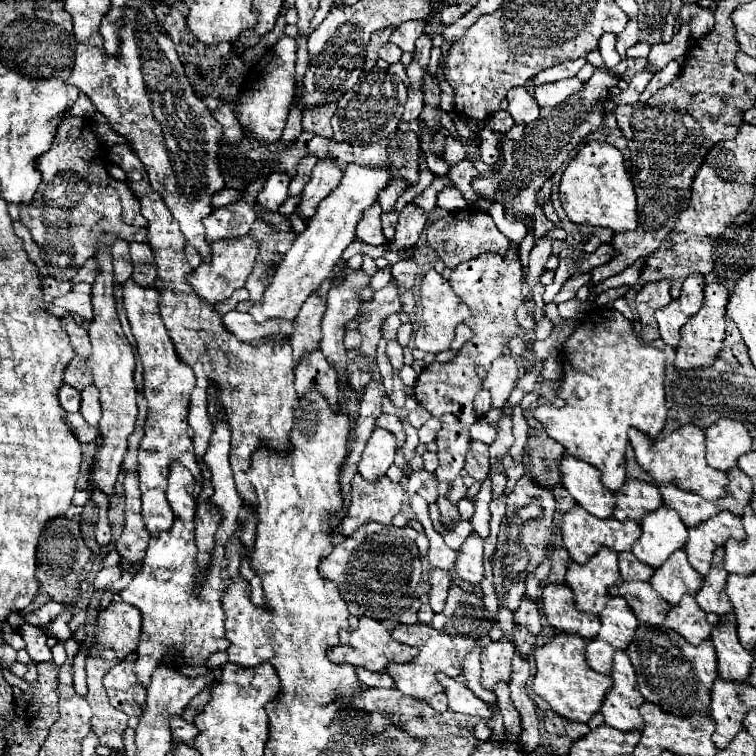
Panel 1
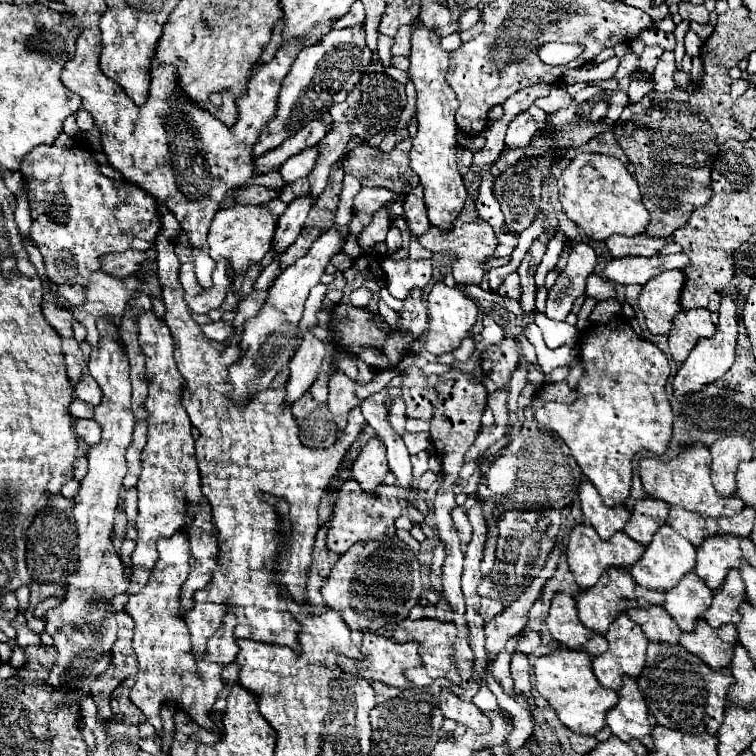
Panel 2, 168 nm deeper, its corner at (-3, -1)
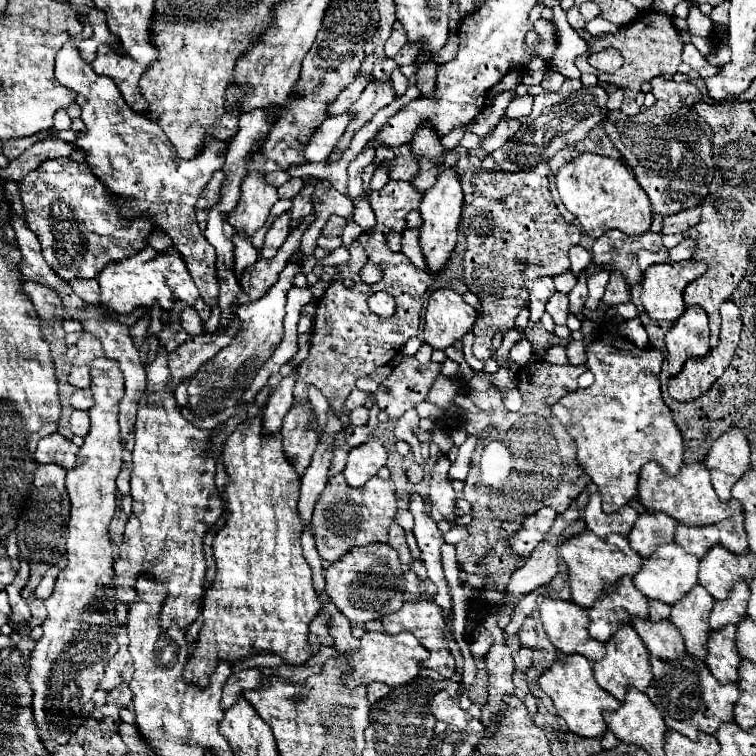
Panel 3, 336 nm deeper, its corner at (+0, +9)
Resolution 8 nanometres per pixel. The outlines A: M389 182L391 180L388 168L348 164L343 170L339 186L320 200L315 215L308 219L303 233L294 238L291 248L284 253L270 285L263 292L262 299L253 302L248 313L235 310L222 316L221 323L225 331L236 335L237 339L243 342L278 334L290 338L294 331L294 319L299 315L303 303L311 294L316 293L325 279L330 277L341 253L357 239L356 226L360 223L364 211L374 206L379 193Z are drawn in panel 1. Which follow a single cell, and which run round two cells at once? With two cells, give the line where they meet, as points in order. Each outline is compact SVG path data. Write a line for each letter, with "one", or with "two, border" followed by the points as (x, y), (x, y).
A: two, border (248, 312), (256, 322), (262, 322), (275, 317), (293, 321)

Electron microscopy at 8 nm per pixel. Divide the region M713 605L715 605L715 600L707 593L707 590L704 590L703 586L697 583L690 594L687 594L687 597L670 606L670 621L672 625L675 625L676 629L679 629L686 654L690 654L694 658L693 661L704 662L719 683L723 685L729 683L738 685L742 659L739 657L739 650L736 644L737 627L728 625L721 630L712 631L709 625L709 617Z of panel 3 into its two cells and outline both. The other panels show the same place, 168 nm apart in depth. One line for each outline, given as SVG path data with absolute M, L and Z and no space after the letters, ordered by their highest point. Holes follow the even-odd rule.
M697 583L687 597L670 606L670 621L679 629L686 654L690 654L694 658L693 661L699 660L704 664L712 632L709 617L713 605L715 600Z
M724 626L721 630L712 631L708 641L706 665L719 683L739 683L739 671L742 662L737 649L737 627Z

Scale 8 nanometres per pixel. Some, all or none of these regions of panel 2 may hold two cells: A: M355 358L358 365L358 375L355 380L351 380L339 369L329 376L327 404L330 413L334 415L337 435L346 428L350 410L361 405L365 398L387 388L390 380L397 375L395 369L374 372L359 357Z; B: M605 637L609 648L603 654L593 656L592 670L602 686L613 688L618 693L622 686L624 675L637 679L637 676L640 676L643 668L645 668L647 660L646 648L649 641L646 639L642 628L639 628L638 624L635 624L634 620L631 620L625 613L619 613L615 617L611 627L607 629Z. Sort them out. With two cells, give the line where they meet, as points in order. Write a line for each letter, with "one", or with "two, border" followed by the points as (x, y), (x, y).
A: two, border (376, 372), (366, 383), (354, 381)
B: one

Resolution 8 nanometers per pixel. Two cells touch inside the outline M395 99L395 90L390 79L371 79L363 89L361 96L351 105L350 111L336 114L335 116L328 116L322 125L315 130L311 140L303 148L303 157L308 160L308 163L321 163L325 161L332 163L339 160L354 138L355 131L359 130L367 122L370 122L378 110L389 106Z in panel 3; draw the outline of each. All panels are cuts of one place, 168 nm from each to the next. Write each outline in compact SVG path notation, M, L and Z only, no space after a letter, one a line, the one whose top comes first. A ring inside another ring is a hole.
M371 79L363 89L361 96L351 105L350 111L355 113L354 121L347 125L342 139L337 141L333 153L327 157L327 162L332 163L339 160L354 138L355 131L370 122L378 110L389 106L395 99L395 90L390 79Z
M346 111L335 116L328 116L313 137L303 148L303 157L308 163L321 163L327 161L327 157L333 153L337 141L342 139L347 125L354 121L355 113Z

